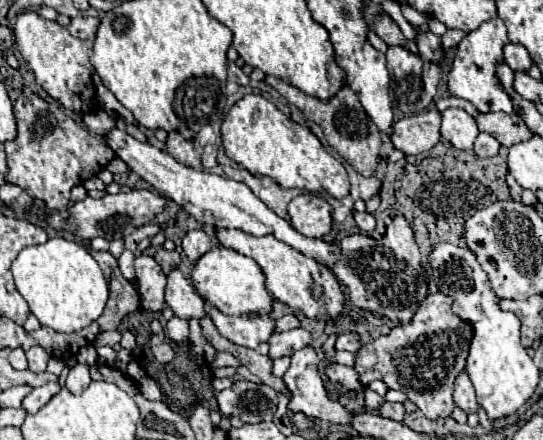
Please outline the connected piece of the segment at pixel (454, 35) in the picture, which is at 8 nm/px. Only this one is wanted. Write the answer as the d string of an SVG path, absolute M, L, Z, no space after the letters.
M448 29L448 31L440 37L440 41L442 41L442 51L448 51L448 49L456 47L464 35L466 35L464 31L458 31L458 29Z

